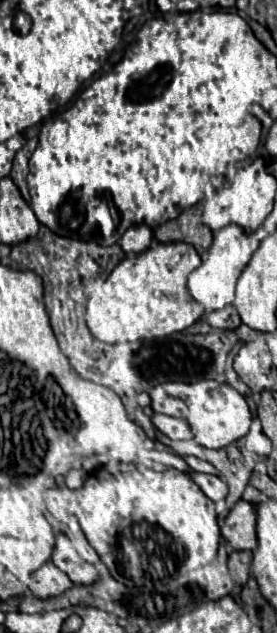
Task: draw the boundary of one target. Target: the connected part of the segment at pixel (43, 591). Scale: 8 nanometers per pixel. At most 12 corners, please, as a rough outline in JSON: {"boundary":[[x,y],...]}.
{"boundary":[[52,561],[28,579],[36,597],[54,597],[72,587],[72,581]]}

